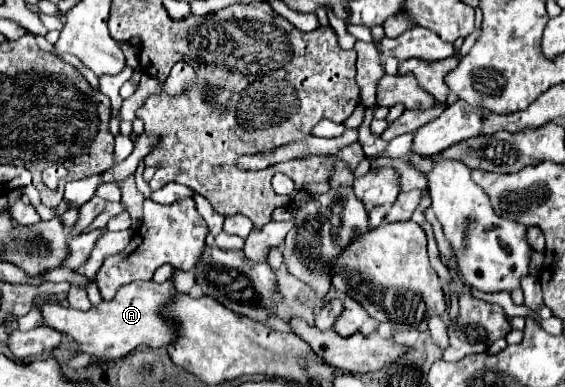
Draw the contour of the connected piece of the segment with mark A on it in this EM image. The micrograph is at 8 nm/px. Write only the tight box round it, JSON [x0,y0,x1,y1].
[37,280,175,364]

